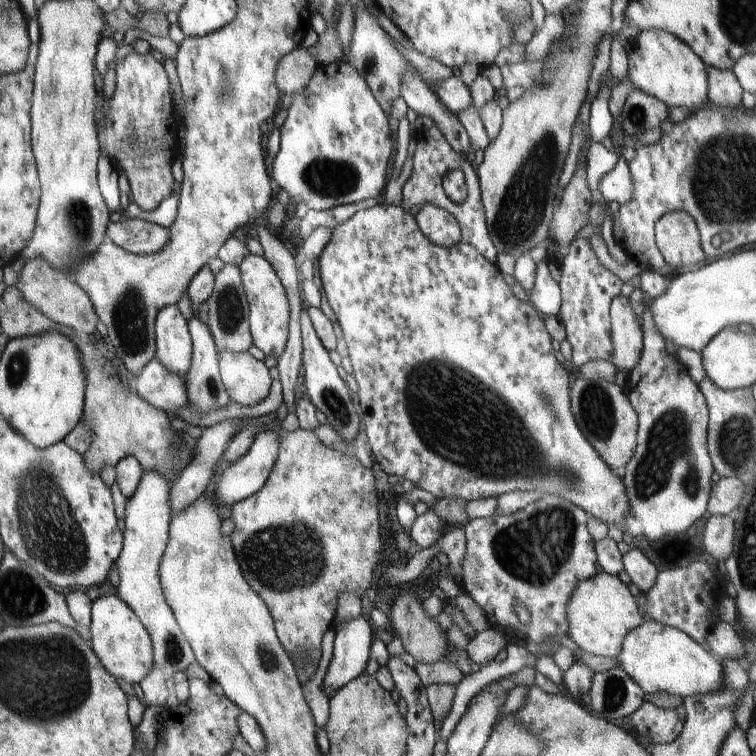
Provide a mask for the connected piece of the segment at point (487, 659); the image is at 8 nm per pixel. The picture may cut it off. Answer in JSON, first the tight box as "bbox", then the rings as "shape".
{"bbox":[466,629,508,667],"shape":[[[495,629],[477,632],[476,637],[469,640],[466,647],[468,656],[481,667],[495,661],[498,653],[508,644],[508,640],[502,633]]]}

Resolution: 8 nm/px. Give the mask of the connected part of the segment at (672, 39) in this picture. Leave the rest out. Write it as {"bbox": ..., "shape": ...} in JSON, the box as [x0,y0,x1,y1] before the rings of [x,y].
{"bbox":[628,31,708,112],"shape":[[[642,31],[632,40],[628,53],[628,77],[634,87],[650,94],[670,107],[686,107],[694,112],[708,105],[707,65],[696,55],[688,44],[667,31]]]}

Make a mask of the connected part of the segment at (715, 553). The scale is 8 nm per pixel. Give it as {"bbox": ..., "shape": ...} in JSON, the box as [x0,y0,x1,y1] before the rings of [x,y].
{"bbox":[704,515,734,560],"shape":[[[712,515],[704,528],[704,548],[714,560],[728,560],[734,548],[734,522],[729,516]]]}

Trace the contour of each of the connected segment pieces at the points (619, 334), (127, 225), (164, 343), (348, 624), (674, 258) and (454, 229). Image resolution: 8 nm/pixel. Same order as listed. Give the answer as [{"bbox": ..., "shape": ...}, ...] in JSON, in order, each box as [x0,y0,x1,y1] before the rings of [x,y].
[{"bbox":[609,296,643,373],"shape":[[[618,296],[613,300],[610,311],[611,321],[611,344],[613,347],[609,362],[624,373],[630,373],[641,360],[643,352],[643,333],[640,321],[636,319],[634,312],[630,309],[628,297]]]},{"bbox":[107,219,169,255],"shape":[[[143,219],[109,222],[107,236],[113,244],[134,255],[158,253],[169,241],[169,228]]]},{"bbox":[155,305,193,377],"shape":[[[176,305],[164,306],[155,319],[155,358],[184,377],[191,366],[193,345],[186,320]]]},{"bbox":[324,614,375,698],"shape":[[[361,614],[342,621],[335,633],[334,656],[324,680],[324,692],[328,698],[366,672],[375,636],[369,621]]]},{"bbox":[655,212,706,270],"shape":[[[686,212],[663,215],[655,225],[655,242],[665,264],[671,267],[690,270],[706,260],[696,224]]]},{"bbox":[415,205,462,248],"shape":[[[425,205],[415,220],[422,235],[437,246],[451,248],[462,242],[460,226],[446,210]]]}]

